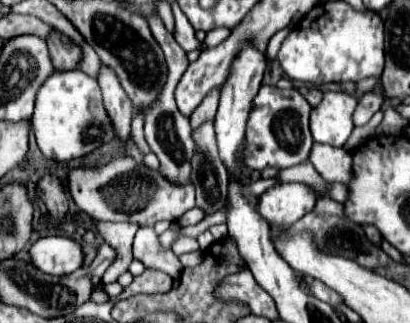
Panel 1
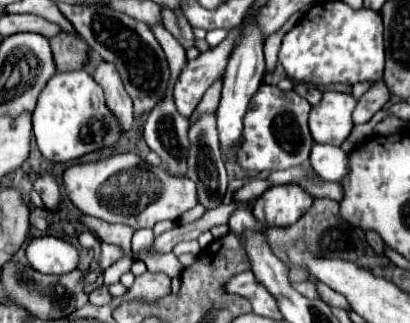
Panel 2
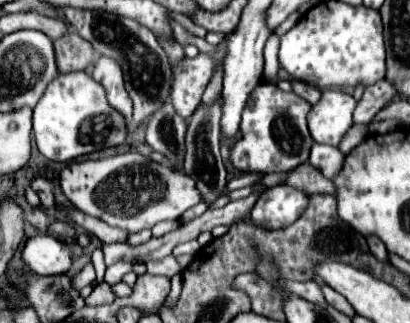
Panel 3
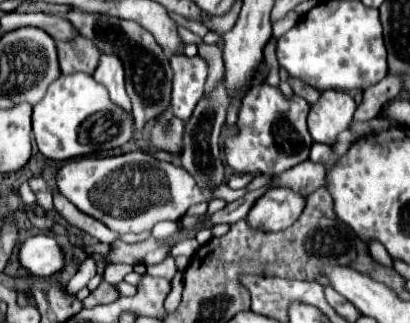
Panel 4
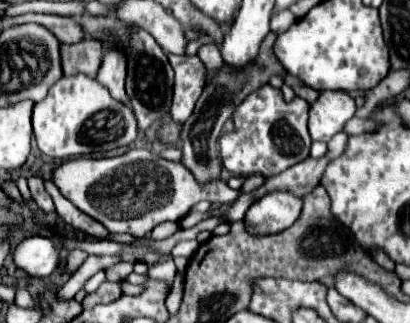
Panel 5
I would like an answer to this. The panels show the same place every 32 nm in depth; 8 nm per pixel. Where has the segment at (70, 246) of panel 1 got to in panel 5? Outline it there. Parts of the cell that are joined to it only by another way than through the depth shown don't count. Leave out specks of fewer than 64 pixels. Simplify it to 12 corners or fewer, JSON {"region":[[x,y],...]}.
{"region":[[32,236],[16,246],[14,262],[34,278],[60,266],[52,238]]}

